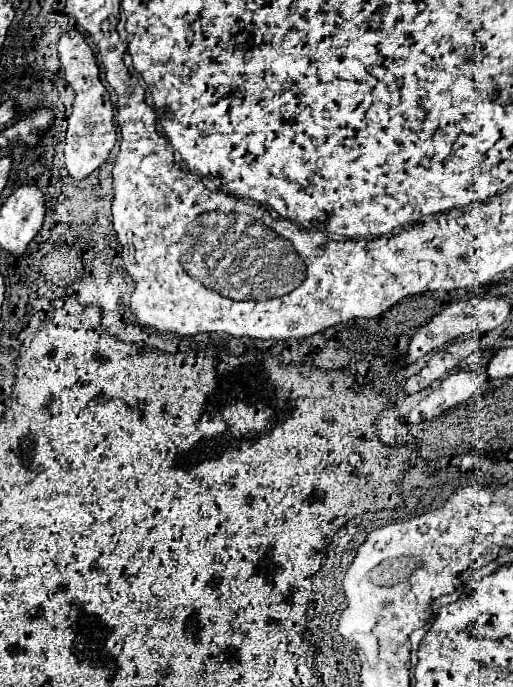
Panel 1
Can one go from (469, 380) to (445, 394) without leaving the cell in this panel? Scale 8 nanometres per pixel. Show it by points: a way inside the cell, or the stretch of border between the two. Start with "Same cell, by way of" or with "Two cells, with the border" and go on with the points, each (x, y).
Same cell, by way of (455, 384)

